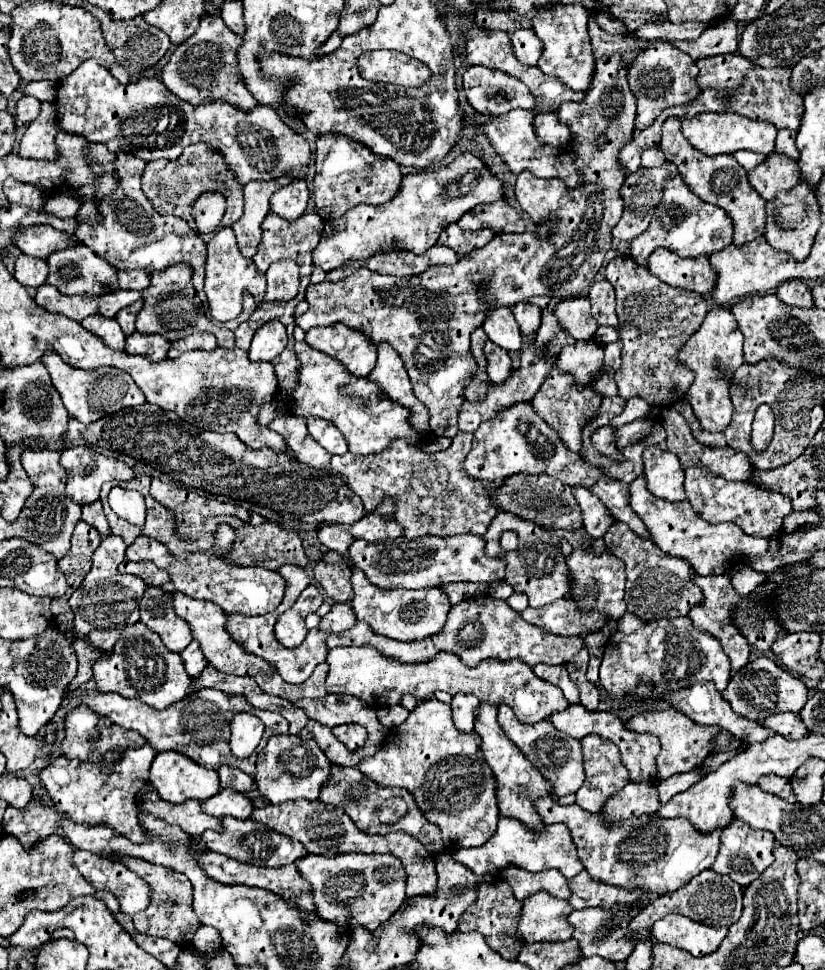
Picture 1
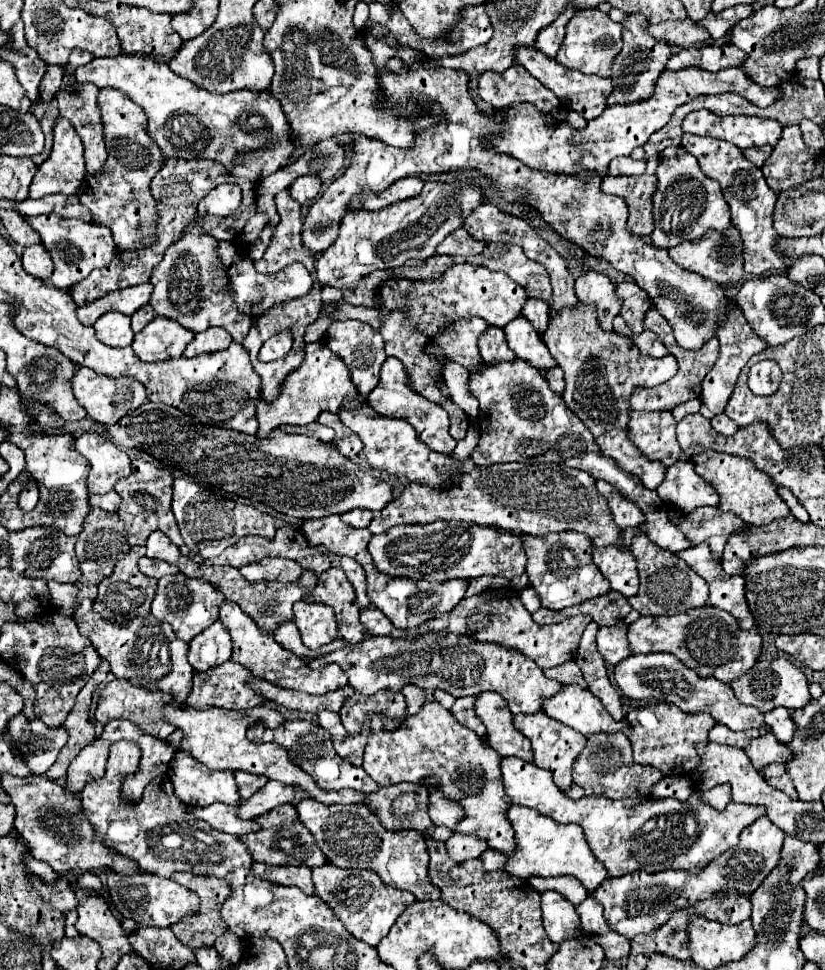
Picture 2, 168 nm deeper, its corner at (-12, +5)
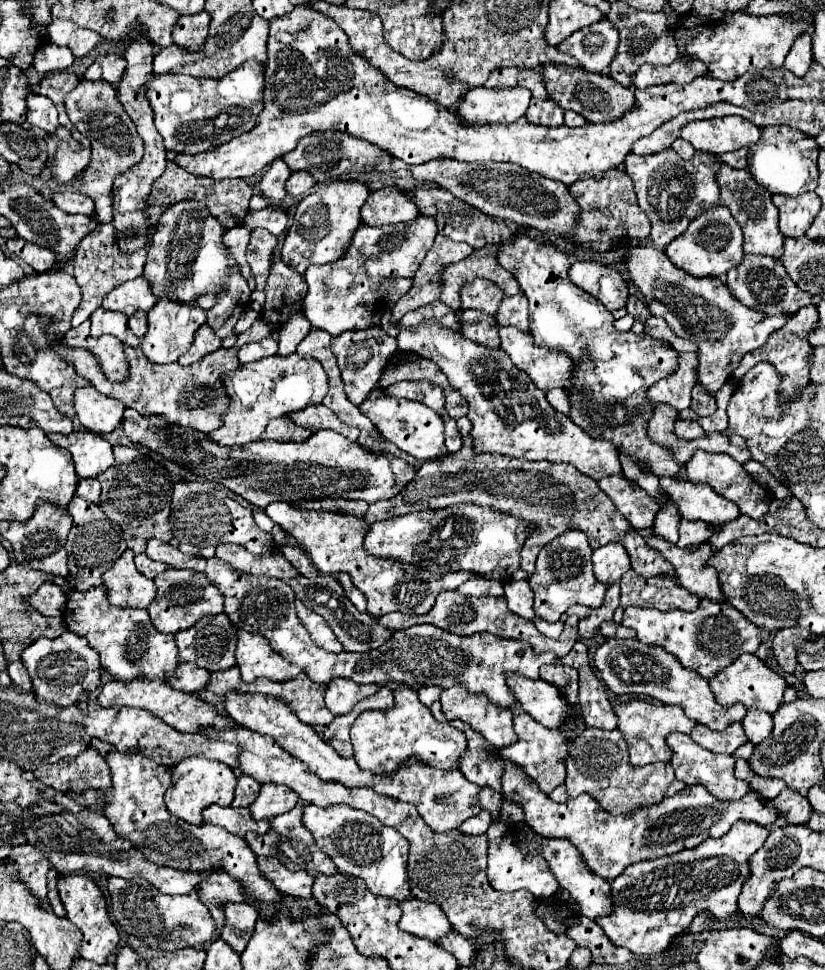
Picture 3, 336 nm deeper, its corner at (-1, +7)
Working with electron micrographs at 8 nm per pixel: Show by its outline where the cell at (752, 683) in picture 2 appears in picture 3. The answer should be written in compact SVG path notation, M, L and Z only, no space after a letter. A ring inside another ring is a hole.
M744 653L742 657L738 657L738 661L734 661L722 673L718 673L718 677L710 681L710 687L720 705L732 705L738 701L746 705L746 709L764 709L768 713L774 713L784 703L784 691L788 685L786 685L786 679L778 675L772 667L768 667L762 659L758 659L756 655Z

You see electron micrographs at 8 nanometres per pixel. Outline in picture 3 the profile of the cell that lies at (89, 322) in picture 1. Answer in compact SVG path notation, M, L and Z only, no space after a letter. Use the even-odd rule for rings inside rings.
M96 309L90 317L92 321L92 337L100 337L100 335L114 335L118 337L122 343L128 343L132 347L138 347L138 337L134 333L130 333L126 321L128 317L122 313L114 313L114 311L106 311L106 309Z

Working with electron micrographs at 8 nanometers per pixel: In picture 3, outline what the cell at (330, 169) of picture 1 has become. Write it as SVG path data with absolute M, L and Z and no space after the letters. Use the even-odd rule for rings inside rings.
M386 185L366 199L362 207L362 221L368 225L394 225L400 221L412 221L418 215L418 207L396 185Z

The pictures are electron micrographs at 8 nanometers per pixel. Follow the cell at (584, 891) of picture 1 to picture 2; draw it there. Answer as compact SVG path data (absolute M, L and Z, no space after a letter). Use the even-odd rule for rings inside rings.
M759 817L755 823L745 827L745 831L741 833L741 841L731 849L731 855L721 853L697 875L673 869L659 873L635 871L623 877L609 877L593 893L593 897L603 905L607 925L613 931L619 931L619 935L625 935L627 939L633 939L639 933L651 935L651 931L657 931L657 927L669 921L669 915L673 915L673 911L687 909L697 901L709 899L711 895L741 893L749 897L779 863L783 837L785 833L777 825L773 825L767 817Z

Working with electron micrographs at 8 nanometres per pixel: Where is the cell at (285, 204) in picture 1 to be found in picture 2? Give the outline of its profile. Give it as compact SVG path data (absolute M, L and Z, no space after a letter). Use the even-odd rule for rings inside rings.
M297 177L293 181L293 185L289 187L289 191L291 191L291 197L303 205L303 203L307 203L307 201L311 201L319 195L321 179L317 179L317 177Z

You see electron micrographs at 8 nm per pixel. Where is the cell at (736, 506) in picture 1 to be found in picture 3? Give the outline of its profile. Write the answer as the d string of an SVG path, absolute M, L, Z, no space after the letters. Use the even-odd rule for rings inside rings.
M698 449L698 451L694 451L692 459L684 467L686 467L688 481L710 483L710 487L714 487L718 495L722 495L722 497L730 499L732 503L736 503L742 515L748 515L752 519L760 519L768 511L770 495L730 455L726 455L726 453L706 453L706 451Z

